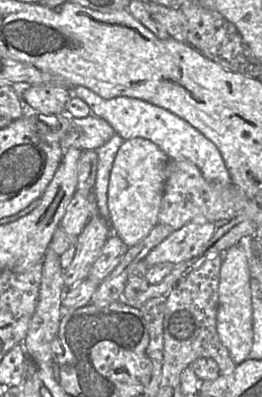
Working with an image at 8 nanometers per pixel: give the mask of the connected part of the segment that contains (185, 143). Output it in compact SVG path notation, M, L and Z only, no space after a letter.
M74 86L70 92L72 96L80 98L89 106L92 115L107 121L115 133L124 140L148 139L163 150L169 160L193 163L207 181L221 185L231 184L228 169L216 145L191 124L172 112L133 97L104 99L83 86Z

